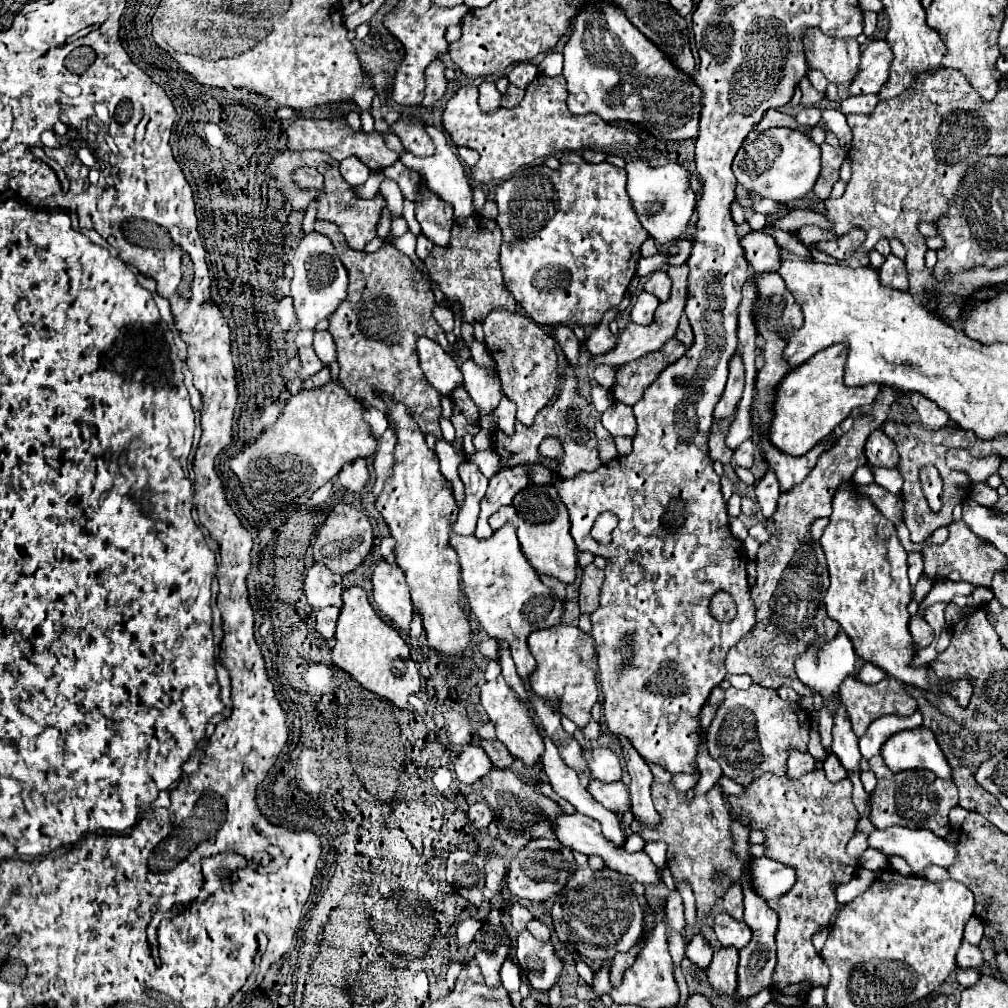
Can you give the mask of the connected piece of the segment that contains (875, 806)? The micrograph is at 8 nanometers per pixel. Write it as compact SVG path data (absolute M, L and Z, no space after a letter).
M882 755L870 759L870 769L878 779L878 785L870 795L870 805L872 805L870 821L874 823L876 829L902 825L902 827L924 827L940 837L948 835L950 831L948 811L958 803L958 789L956 785L952 785L952 781L944 781L926 769L892 773L884 765Z

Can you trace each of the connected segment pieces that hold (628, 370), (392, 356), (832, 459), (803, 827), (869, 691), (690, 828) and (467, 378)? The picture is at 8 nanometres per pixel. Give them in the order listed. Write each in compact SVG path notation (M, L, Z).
M672 339L656 353L648 353L636 361L630 361L618 369L616 385L612 387L612 395L618 401L624 401L626 405L634 405L644 389L666 369L670 363L678 361L684 355L686 347L680 345L680 341Z
M318 219L314 229L334 243L338 257L344 261L344 265L348 265L350 273L348 297L328 319L328 331L332 333L338 347L338 379L348 385L352 395L360 395L364 403L370 403L370 407L378 411L388 413L388 407L378 397L378 393L390 395L394 401L404 403L412 419L420 425L420 431L424 435L432 433L440 441L440 397L436 397L432 385L426 383L426 377L418 365L416 341L424 335L432 341L438 341L446 351L454 351L454 347L448 343L446 333L432 317L436 299L428 277L414 265L408 255L400 253L392 245L384 245L384 249L376 253L354 251L346 245L338 225Z
M882 387L872 405L856 407L852 411L854 427L844 433L830 451L820 455L816 467L810 471L804 483L780 495L778 509L772 519L776 519L780 525L782 535L770 537L770 541L762 543L758 549L758 581L750 591L756 605L756 625L728 651L726 669L730 675L746 673L754 683L772 689L786 685L792 687L798 695L814 695L814 691L804 685L794 671L796 657L808 651L812 641L832 641L838 635L840 625L836 625L836 621L826 615L824 593L828 589L828 569L820 543L808 539L806 529L816 517L830 517L834 491L844 481L850 481L858 467L866 465L864 443L874 429L882 427L886 413L896 397L898 393L894 389Z
M822 769L800 779L764 773L746 787L744 795L728 795L728 801L736 817L750 821L752 829L766 831L766 857L792 865L798 875L796 885L784 897L767 901L780 917L776 931L778 963L772 975L772 987L784 989L794 983L826 987L830 971L816 953L810 937L820 925L828 925L838 909L834 887L848 883L858 869L858 863L846 855L846 843L852 839L858 823L852 803L852 781L846 777L832 783Z
M846 677L840 685L840 699L842 699L842 705L846 707L848 711L848 717L852 721L852 729L858 737L862 737L868 729L868 725L882 717L882 715L900 715L900 717L908 717L912 715L916 709L918 709L918 703L914 697L910 697L904 689L904 683L896 681L896 677L888 677L876 685L868 685L868 683L862 683L854 677Z
M652 783L652 799L662 821L656 829L640 829L648 841L664 841L668 845L668 869L676 883L688 883L696 897L700 935L706 937L712 951L722 949L716 939L714 927L708 923L708 913L716 901L728 891L728 887L742 877L742 865L732 855L732 837L728 837L728 807L724 803L722 789L714 785L706 795L688 799L672 789L672 783Z
M474 361L462 363L460 371L464 375L464 387L466 387L468 395L474 399L474 403L480 409L480 427L488 429L492 433L496 423L490 421L490 417L502 397L502 387L498 383L498 377L492 377L490 373L476 369Z

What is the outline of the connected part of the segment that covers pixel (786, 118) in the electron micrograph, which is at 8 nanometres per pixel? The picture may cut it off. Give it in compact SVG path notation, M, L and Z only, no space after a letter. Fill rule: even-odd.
M768 109L768 111L764 113L764 117L762 117L762 121L756 123L754 129L766 131L766 129L770 129L770 127L794 127L794 129L800 129L800 131L806 131L806 129L808 129L808 127L798 125L792 115L780 113L780 111L776 111L776 109Z

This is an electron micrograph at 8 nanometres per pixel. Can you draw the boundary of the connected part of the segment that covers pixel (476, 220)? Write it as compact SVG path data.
M472 215L466 219L454 219L452 237L448 247L436 245L432 253L424 259L424 265L430 273L430 279L438 283L440 291L446 297L448 307L452 309L454 303L460 303L460 323L462 325L476 325L484 321L486 315L494 309L516 311L516 301L512 293L504 287L498 255L500 255L500 241L502 233L496 221L486 219L482 215Z

